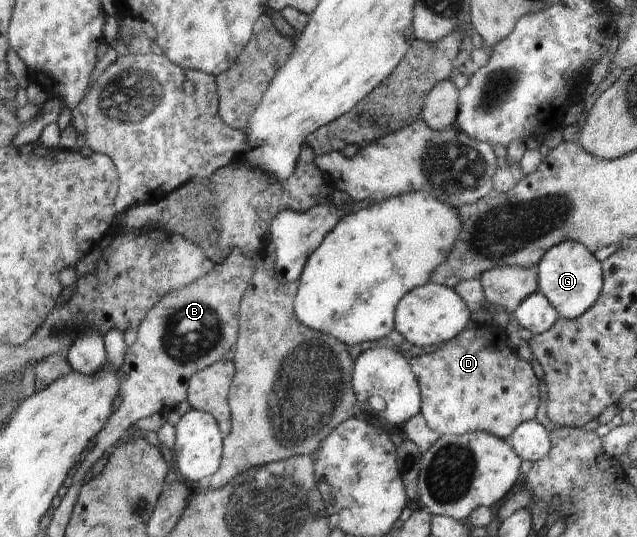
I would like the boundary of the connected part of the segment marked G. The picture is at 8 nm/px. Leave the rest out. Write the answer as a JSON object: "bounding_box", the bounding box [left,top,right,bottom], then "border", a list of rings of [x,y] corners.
{"bounding_box":[536,240,603,319],"border":[[[568,240],[556,244],[542,256],[541,262],[537,263],[536,267],[538,291],[545,296],[560,317],[578,319],[579,316],[585,315],[601,296],[601,284],[603,284],[601,264],[591,254],[590,249],[580,242]]]}

